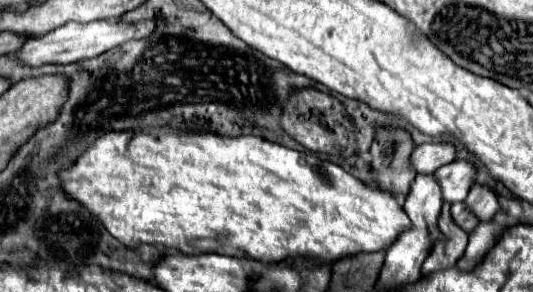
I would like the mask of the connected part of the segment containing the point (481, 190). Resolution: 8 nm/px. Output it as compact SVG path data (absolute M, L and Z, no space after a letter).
M473 185L465 199L465 205L477 215L479 221L489 221L499 211L499 201L495 191L485 185Z

